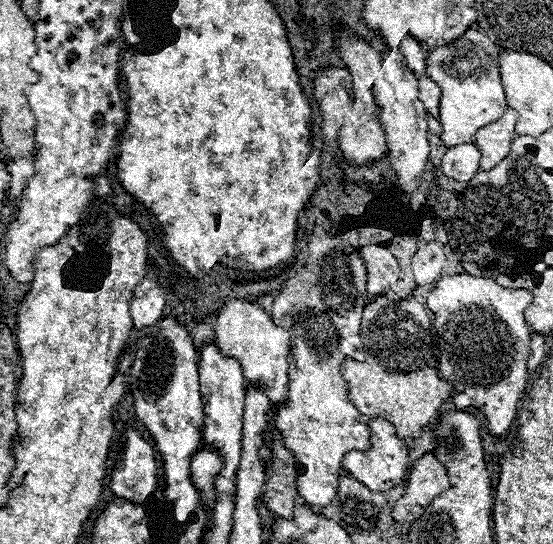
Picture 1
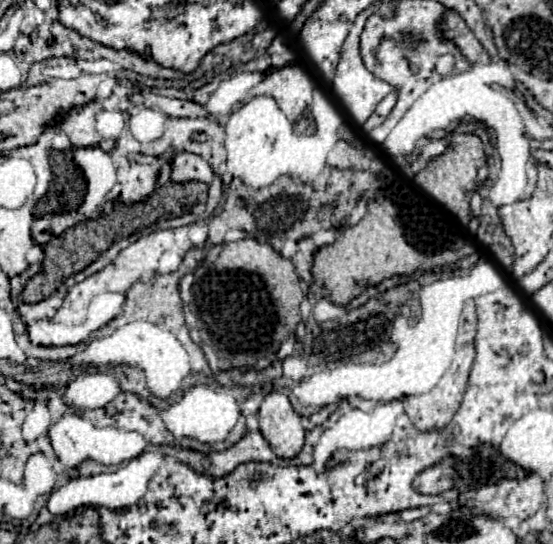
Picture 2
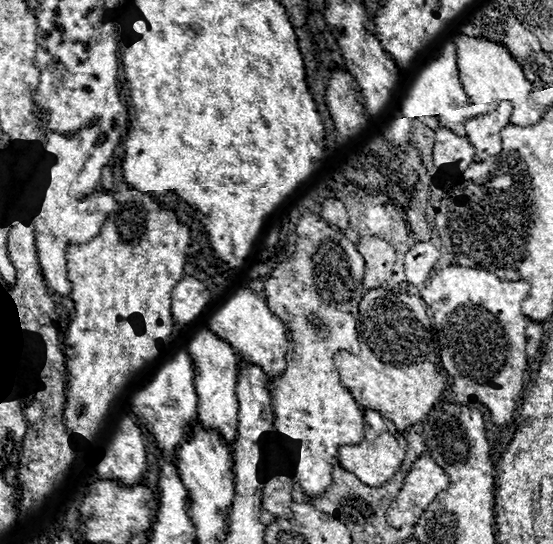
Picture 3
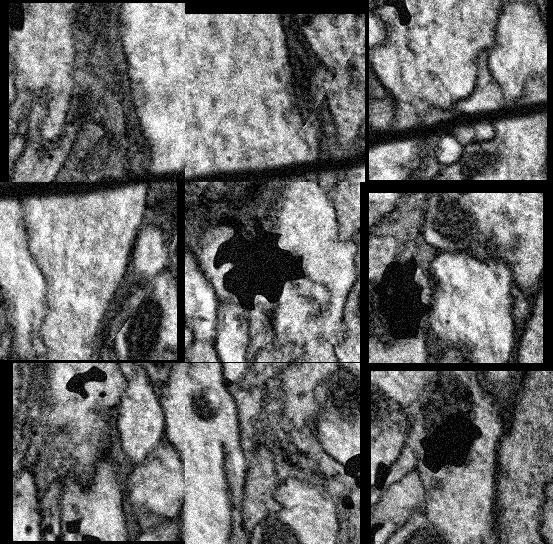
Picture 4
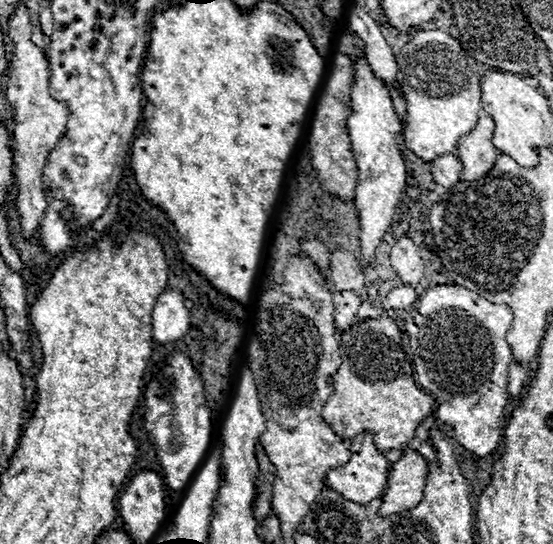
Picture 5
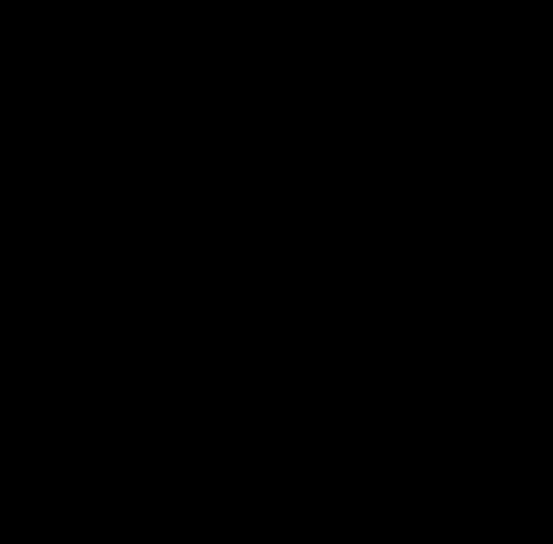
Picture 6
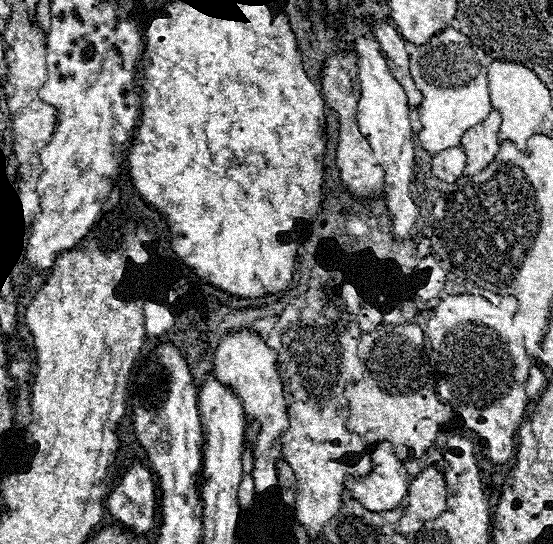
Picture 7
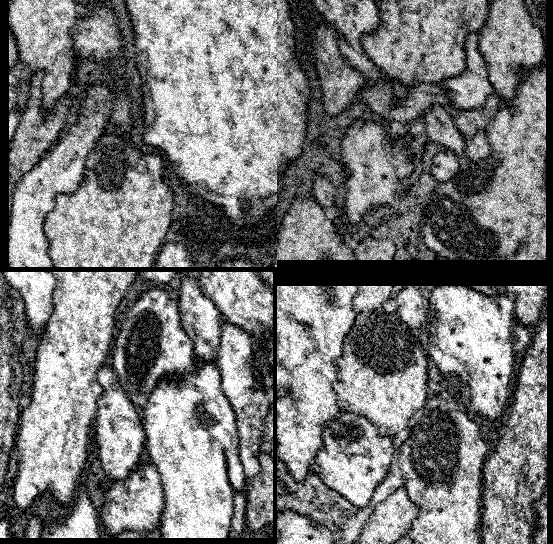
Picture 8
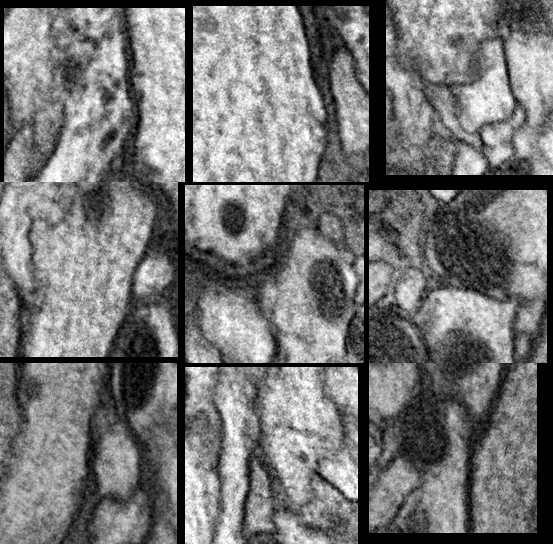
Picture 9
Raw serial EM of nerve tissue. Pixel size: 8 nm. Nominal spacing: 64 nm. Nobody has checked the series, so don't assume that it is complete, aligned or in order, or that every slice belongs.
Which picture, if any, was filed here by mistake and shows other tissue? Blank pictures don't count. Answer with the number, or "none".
2

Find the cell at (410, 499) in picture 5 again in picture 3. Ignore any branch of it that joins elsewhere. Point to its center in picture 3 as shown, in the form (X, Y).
(426, 479)

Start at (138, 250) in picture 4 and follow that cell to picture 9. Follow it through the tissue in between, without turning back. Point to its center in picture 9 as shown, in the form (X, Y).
(155, 273)

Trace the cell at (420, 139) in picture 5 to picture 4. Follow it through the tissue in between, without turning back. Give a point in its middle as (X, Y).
(488, 100)

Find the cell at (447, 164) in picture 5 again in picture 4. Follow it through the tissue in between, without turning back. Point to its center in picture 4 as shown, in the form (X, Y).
(449, 151)

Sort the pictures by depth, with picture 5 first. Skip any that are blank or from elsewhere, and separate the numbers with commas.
5, 7, 1, 3, 9, 8, 4

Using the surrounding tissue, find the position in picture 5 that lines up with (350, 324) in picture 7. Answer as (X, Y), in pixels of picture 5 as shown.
(326, 309)

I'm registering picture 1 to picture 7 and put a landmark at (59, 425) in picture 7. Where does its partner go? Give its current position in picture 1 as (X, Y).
(44, 426)

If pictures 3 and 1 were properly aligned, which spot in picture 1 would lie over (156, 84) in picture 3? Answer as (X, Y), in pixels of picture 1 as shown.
(154, 81)

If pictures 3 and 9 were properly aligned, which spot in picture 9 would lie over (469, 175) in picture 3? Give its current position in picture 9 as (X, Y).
(461, 199)

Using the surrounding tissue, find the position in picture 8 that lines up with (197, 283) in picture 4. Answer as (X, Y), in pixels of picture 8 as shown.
(198, 294)

